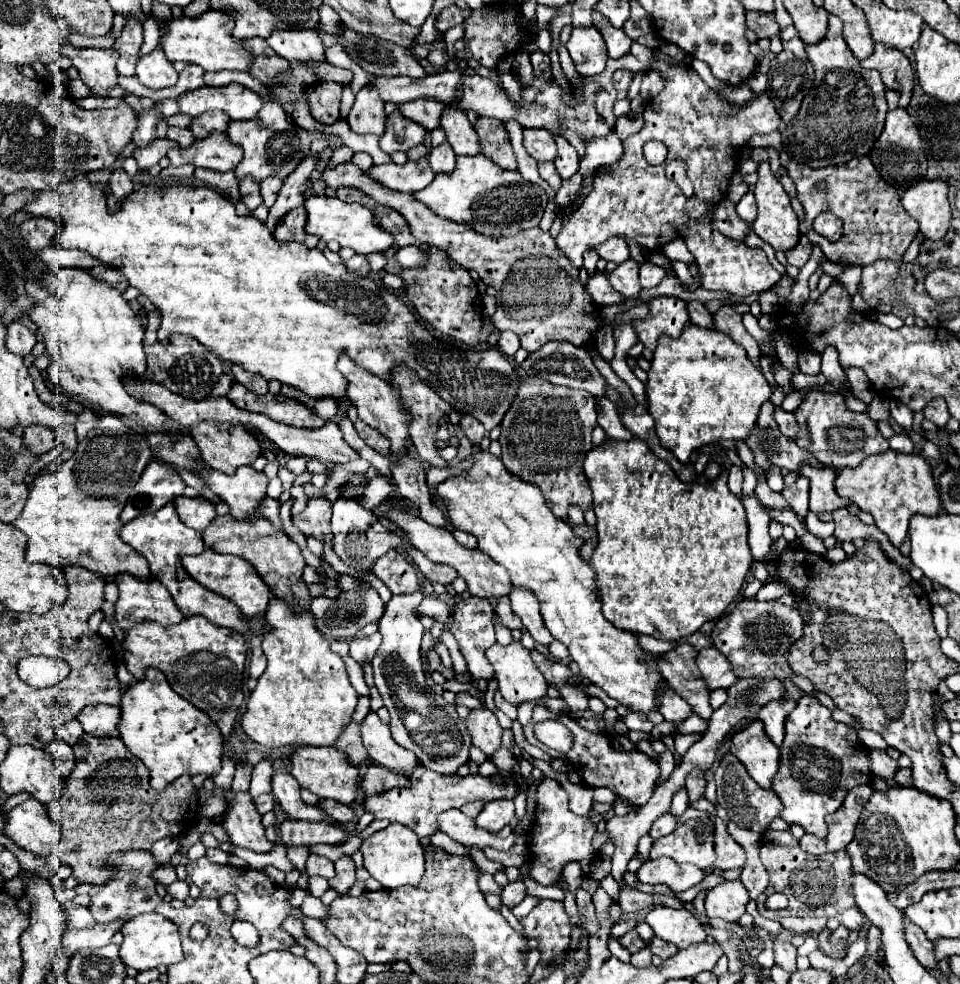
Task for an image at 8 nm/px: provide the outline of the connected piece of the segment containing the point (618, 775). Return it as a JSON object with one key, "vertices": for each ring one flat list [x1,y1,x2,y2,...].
{"vertices":[[535,706,535,708,533,708,533,718,531,718,531,722,525,726,525,738,527,738,529,744,547,750,553,758,561,758,561,754,555,752,555,750,549,750,545,744,541,744,541,742,533,736,533,726,535,726,537,722,543,722,543,720,559,720,559,722,563,722,563,724,573,732,575,742,573,742,571,752,565,754,565,760,571,762,575,768,581,770,583,782,585,782,587,786,591,786,591,788,605,786,605,788,609,788,615,796,627,798,627,800,635,802,637,806,645,804,645,802,651,798,651,792,653,792,653,788,655,788,655,784,657,784,657,780,659,780,659,764,655,764,653,758,649,758,649,756,643,754,643,752,627,752,627,754,625,754,625,752,615,752,611,740,609,740,605,734,593,734,593,732,581,728,581,726,579,726,571,716,567,716,567,714,553,714,553,712,547,710,547,708,537,708,537,706]]}

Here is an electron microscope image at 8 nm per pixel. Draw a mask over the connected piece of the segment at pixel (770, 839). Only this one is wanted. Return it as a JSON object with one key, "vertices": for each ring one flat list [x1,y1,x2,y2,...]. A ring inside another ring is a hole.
{"vertices":[[767,830,765,840,761,844,761,860,765,864,765,870,769,874,769,886,757,900,757,910,763,918,781,920,785,916,803,916,803,918,835,918,849,930,861,930,865,924,863,912,855,908,855,896,851,896,851,858,845,850,837,852,837,862,833,866,837,868,819,868,819,860,811,854,805,854,799,848,799,840,787,830,787,832,775,832],[775,892,781,892,789,898,789,906,781,912,769,912,763,904,763,900]]}

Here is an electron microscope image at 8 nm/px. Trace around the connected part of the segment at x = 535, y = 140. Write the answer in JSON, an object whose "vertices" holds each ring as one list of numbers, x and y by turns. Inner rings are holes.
{"vertices":[[527,128,523,130,523,144,529,156,537,162,553,162,555,160,555,136,543,128]]}

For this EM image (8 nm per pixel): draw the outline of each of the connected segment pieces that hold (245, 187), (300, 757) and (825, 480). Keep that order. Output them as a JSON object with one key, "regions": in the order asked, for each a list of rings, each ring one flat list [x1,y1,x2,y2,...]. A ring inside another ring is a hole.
{"regions":[[[243,178,243,180,239,182,239,192,241,192,241,200,245,202,245,206,247,206,251,212,263,202,263,198,261,198,261,194,259,194,259,184,257,184,255,180,251,180,251,178]],[[323,746,323,748,299,748,291,756,291,774,297,778,299,786,311,790,319,798,335,798,341,804,353,804,357,800,357,786,361,780,359,770,347,762,347,754,333,748,333,746]],[[803,466,801,476,807,476,811,480,811,488,809,488,809,510,811,512,815,514,835,512,849,504,835,492,833,482,837,474,833,470,815,470,811,466]]]}

